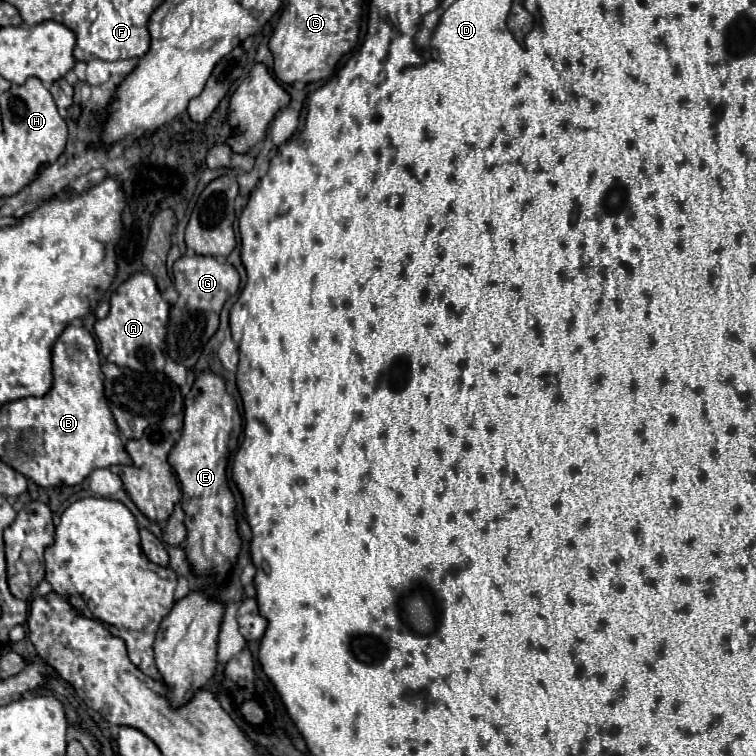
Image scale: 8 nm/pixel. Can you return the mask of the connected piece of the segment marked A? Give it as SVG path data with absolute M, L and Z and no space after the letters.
M136 272L122 282L110 296L110 312L104 320L96 320L94 332L100 342L102 356L118 366L128 366L138 372L164 368L164 342L170 304L160 296L156 280L148 272Z

